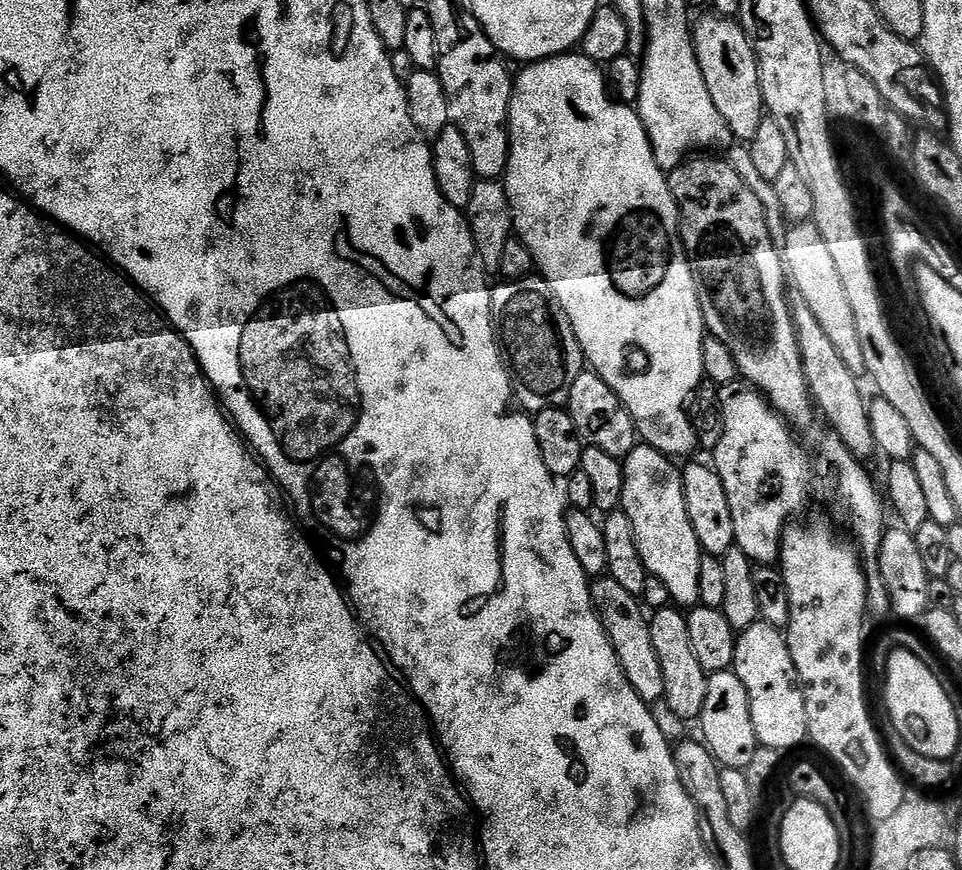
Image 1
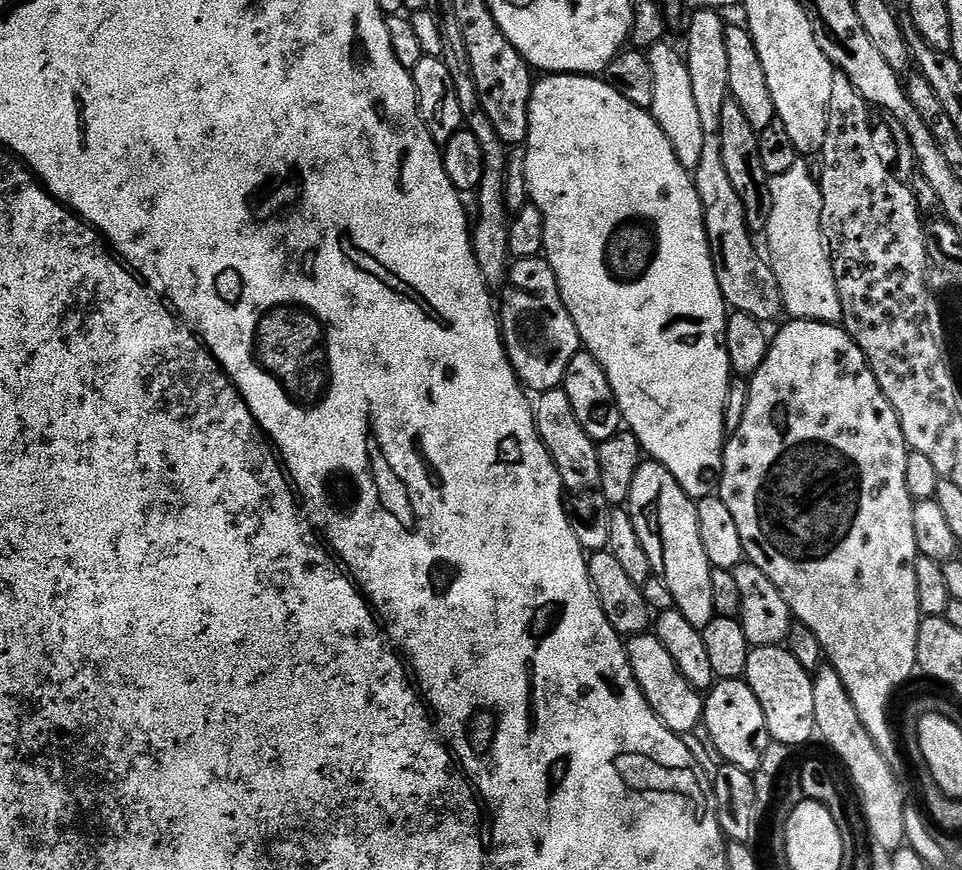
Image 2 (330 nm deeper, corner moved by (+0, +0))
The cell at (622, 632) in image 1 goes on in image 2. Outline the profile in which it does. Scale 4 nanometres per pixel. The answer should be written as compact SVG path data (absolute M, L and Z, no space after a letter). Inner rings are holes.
M655 634L627 637L626 651L634 678L657 718L677 734L691 734L701 727L705 697L682 678L678 666L674 666L674 658L670 658L660 639Z

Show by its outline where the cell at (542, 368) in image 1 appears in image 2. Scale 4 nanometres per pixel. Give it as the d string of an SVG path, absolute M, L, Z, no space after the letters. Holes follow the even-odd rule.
M540 256L516 260L508 269L503 288L504 297L498 300L500 333L504 336L508 361L521 385L536 394L561 387L566 366L570 366L582 345L574 318L570 318L560 297L554 270Z

